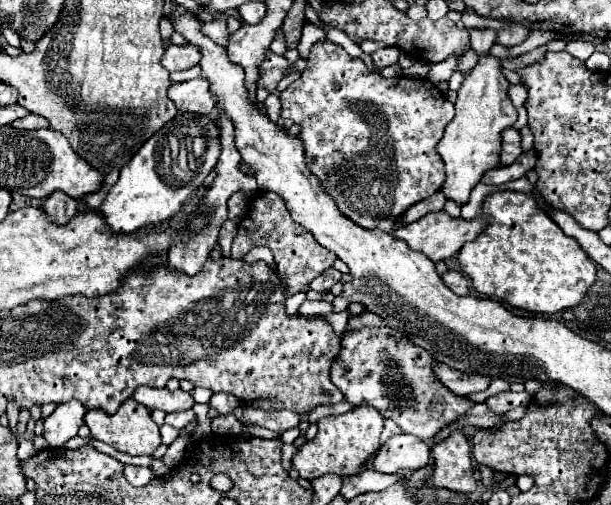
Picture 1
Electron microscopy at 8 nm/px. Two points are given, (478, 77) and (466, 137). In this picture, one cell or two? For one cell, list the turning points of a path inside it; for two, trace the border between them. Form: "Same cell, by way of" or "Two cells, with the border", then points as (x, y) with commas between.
Same cell, by way of (473, 107)

